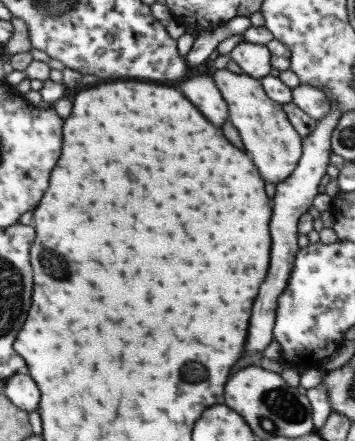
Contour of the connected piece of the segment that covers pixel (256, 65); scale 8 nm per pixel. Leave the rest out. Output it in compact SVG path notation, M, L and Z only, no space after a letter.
M244 40L237 44L229 55L248 76L255 79L268 76L273 68L267 45L253 44Z

